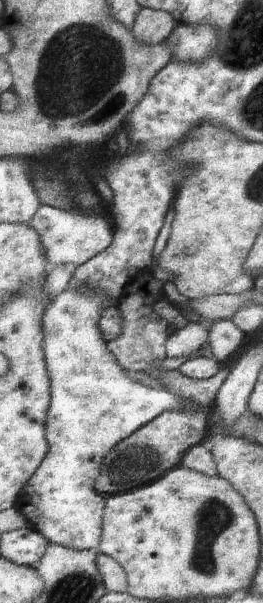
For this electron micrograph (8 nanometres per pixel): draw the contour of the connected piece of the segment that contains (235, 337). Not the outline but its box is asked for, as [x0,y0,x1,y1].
[207,319,245,363]

